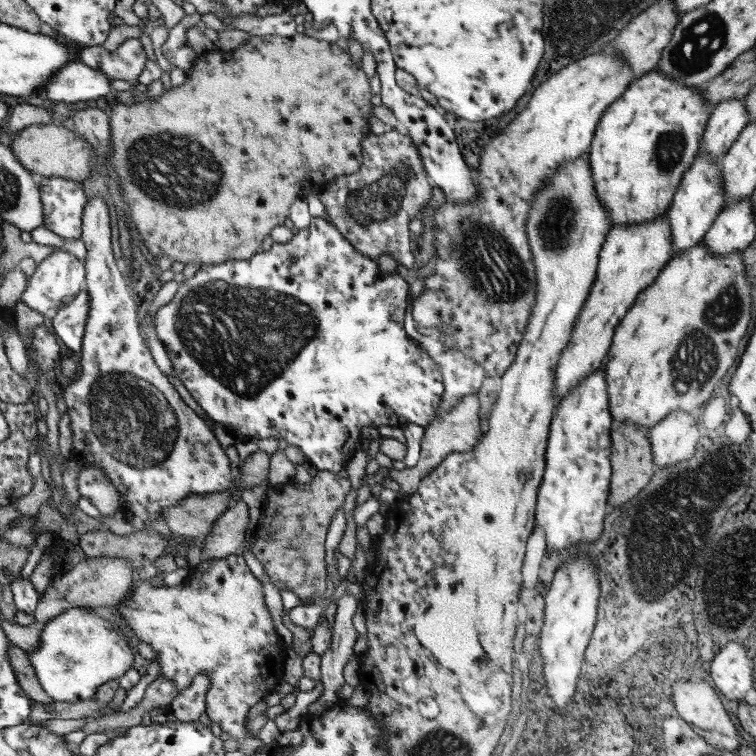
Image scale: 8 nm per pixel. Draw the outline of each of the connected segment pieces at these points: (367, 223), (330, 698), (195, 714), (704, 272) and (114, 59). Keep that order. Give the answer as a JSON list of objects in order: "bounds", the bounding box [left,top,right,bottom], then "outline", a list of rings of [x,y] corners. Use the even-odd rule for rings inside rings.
[{"bounds":[317,129,432,270],"outline":[[[390,129],[379,136],[367,134],[361,140],[361,151],[362,160],[359,170],[353,174],[334,178],[327,183],[325,190],[317,194],[318,199],[325,208],[324,211],[328,214],[331,224],[359,254],[375,260],[382,254],[388,254],[397,265],[413,270],[415,261],[411,248],[408,247],[410,237],[408,222],[429,204],[432,190],[423,175],[425,170],[421,165],[417,147],[411,143],[407,135],[396,129]]]},{"bounds":[306,594,359,716],"outline":[[[342,594],[337,600],[337,611],[333,616],[333,621],[330,623],[331,643],[329,649],[320,654],[320,678],[322,690],[319,697],[306,706],[307,714],[317,716],[323,714],[329,707],[331,707],[339,698],[337,691],[344,684],[342,669],[346,662],[349,662],[354,653],[352,651],[357,638],[357,632],[353,629],[352,617],[359,609],[359,601],[353,598],[350,594]]]},{"bounds":[168,674,209,722],"outline":[[[197,674],[189,686],[178,692],[168,706],[169,715],[181,722],[197,720],[204,712],[205,693],[209,688],[209,678]]]},{"bounds":[602,241,751,428],"outline":[[[702,241],[695,246],[684,250],[681,253],[675,253],[666,262],[665,267],[659,271],[655,280],[645,287],[633,301],[633,304],[627,309],[623,318],[615,325],[609,350],[604,357],[602,367],[604,368],[604,379],[606,384],[606,395],[608,398],[609,414],[613,420],[613,427],[621,422],[630,422],[631,425],[639,425],[639,427],[651,428],[655,427],[658,422],[661,422],[666,414],[674,410],[684,410],[684,412],[699,412],[703,404],[713,394],[713,389],[716,388],[717,382],[725,379],[727,368],[733,364],[735,354],[737,354],[737,346],[739,340],[745,336],[747,324],[749,324],[749,308],[751,308],[751,297],[749,292],[751,289],[747,287],[748,277],[745,274],[743,267],[741,250],[722,256],[712,256],[704,247]]]},{"bounds":[78,39,145,82],"outline":[[[125,39],[114,51],[107,51],[101,45],[83,47],[78,50],[78,59],[81,63],[93,70],[100,70],[110,80],[126,80],[134,82],[140,75],[145,60],[145,53],[141,51],[138,39]]]}]

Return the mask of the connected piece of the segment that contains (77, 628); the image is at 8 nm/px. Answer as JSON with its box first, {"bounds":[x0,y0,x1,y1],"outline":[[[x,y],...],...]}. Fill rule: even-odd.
{"bounds":[27,607,133,703],"outline":[[[70,607],[53,617],[39,634],[37,650],[27,655],[48,698],[67,703],[93,700],[98,686],[109,680],[118,680],[133,665],[125,631],[104,616],[98,616],[93,607]]]}

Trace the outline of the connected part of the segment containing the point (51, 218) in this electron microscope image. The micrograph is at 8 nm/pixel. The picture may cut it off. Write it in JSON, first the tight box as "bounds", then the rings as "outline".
{"bounds":[35,176,86,238],"outline":[[[41,176],[35,181],[43,207],[42,225],[61,238],[80,238],[82,210],[86,204],[81,183]]]}

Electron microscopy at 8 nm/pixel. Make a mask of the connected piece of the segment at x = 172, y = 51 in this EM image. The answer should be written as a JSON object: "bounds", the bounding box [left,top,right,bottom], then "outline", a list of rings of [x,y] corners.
{"bounds":[161,12,200,70],"outline":[[[195,12],[185,15],[169,29],[166,40],[161,45],[163,58],[171,64],[172,68],[188,70],[196,59],[196,52],[187,44],[186,32],[200,20],[200,14]]]}

